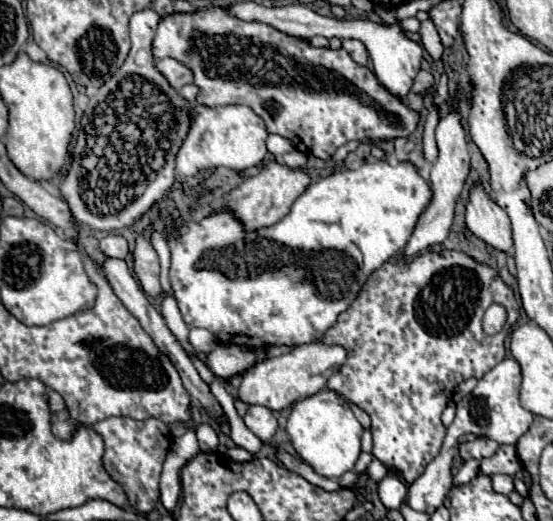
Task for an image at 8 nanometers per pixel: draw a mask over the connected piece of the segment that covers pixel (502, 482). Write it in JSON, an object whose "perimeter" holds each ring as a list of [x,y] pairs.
{"perimeter":[[[493,475],[493,489],[501,495],[509,495],[515,487],[513,487],[513,477],[509,475]]]}

